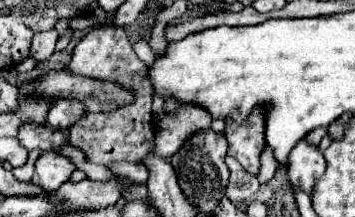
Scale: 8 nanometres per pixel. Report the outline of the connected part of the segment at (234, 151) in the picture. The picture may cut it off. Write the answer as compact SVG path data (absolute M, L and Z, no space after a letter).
M255 109L245 125L225 123L225 137L229 141L229 155L235 157L249 173L259 173L259 153L265 147L265 119L263 111Z

